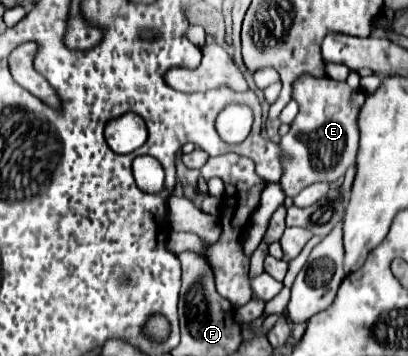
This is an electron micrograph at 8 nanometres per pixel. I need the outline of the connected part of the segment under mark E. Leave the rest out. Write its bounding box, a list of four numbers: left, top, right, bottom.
[279,75,365,197]

